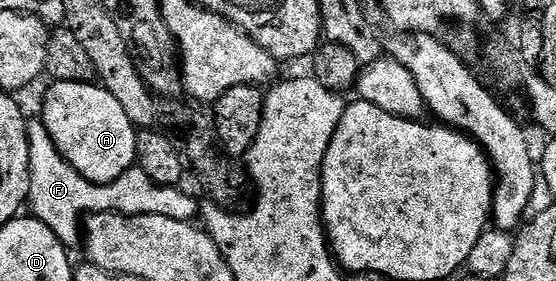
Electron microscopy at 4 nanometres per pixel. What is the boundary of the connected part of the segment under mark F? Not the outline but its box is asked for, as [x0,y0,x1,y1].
[28,120,196,248]

